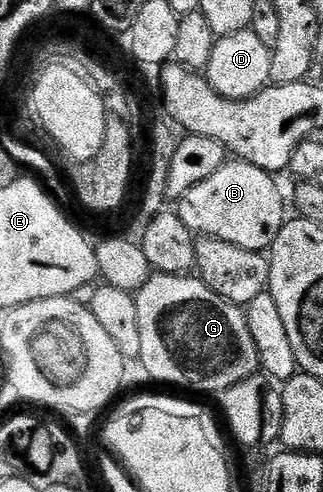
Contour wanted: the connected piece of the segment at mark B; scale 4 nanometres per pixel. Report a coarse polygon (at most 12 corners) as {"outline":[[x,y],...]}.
{"outline":[[230,159],[175,205],[193,233],[265,252],[287,223],[270,173]]}

